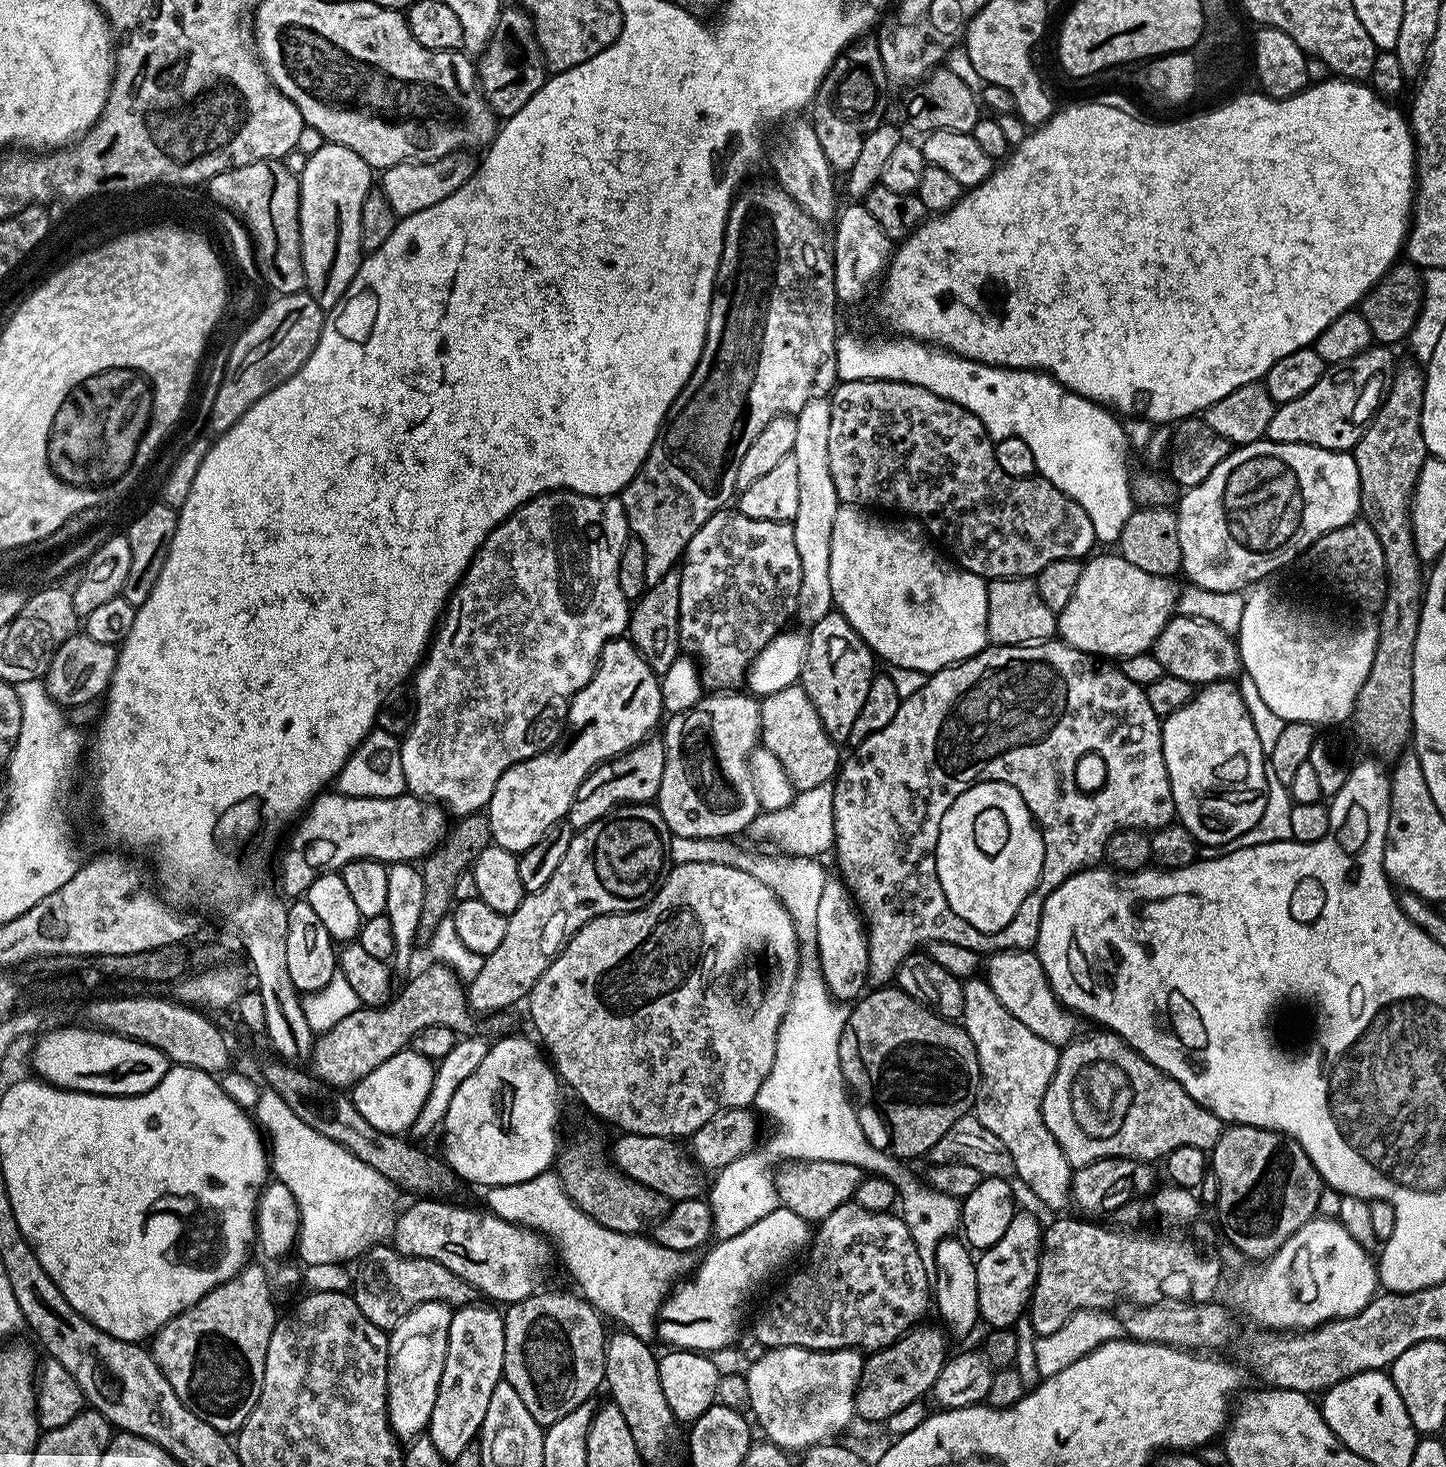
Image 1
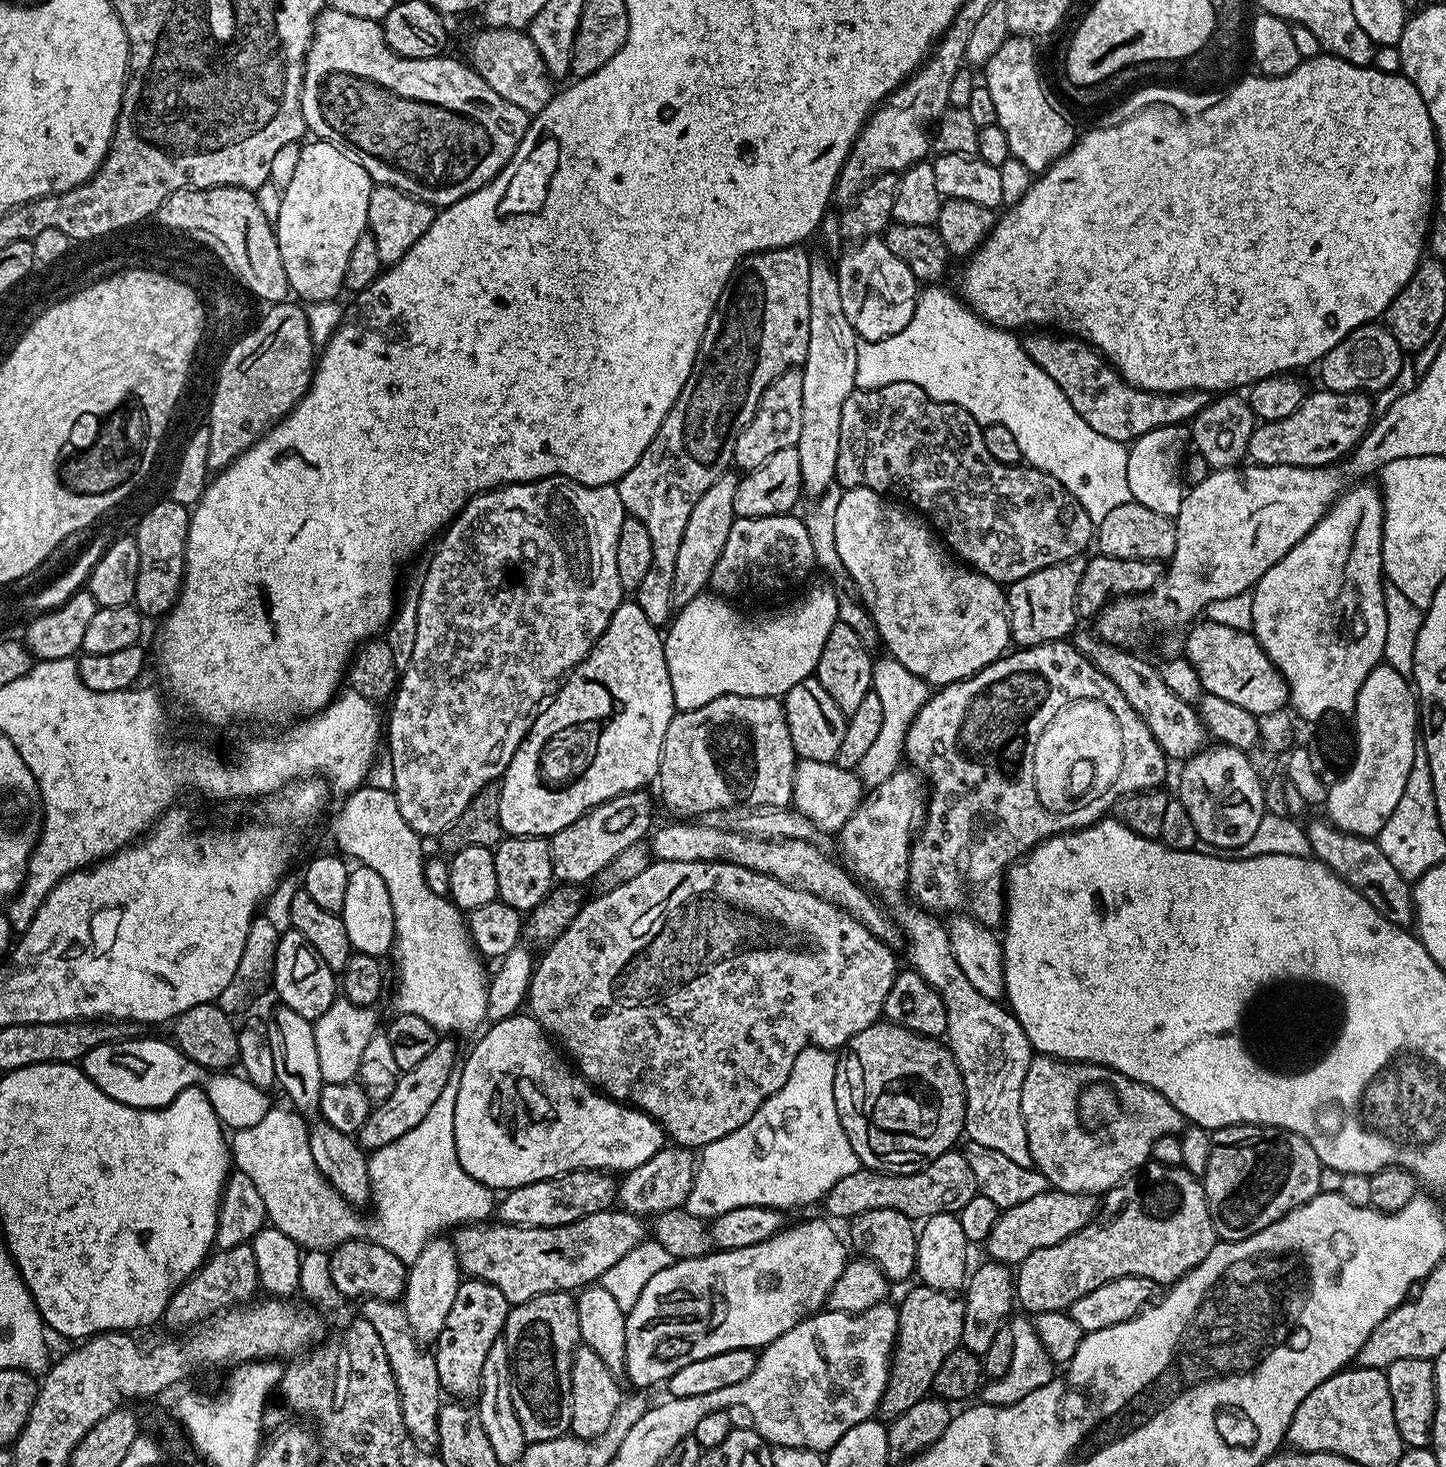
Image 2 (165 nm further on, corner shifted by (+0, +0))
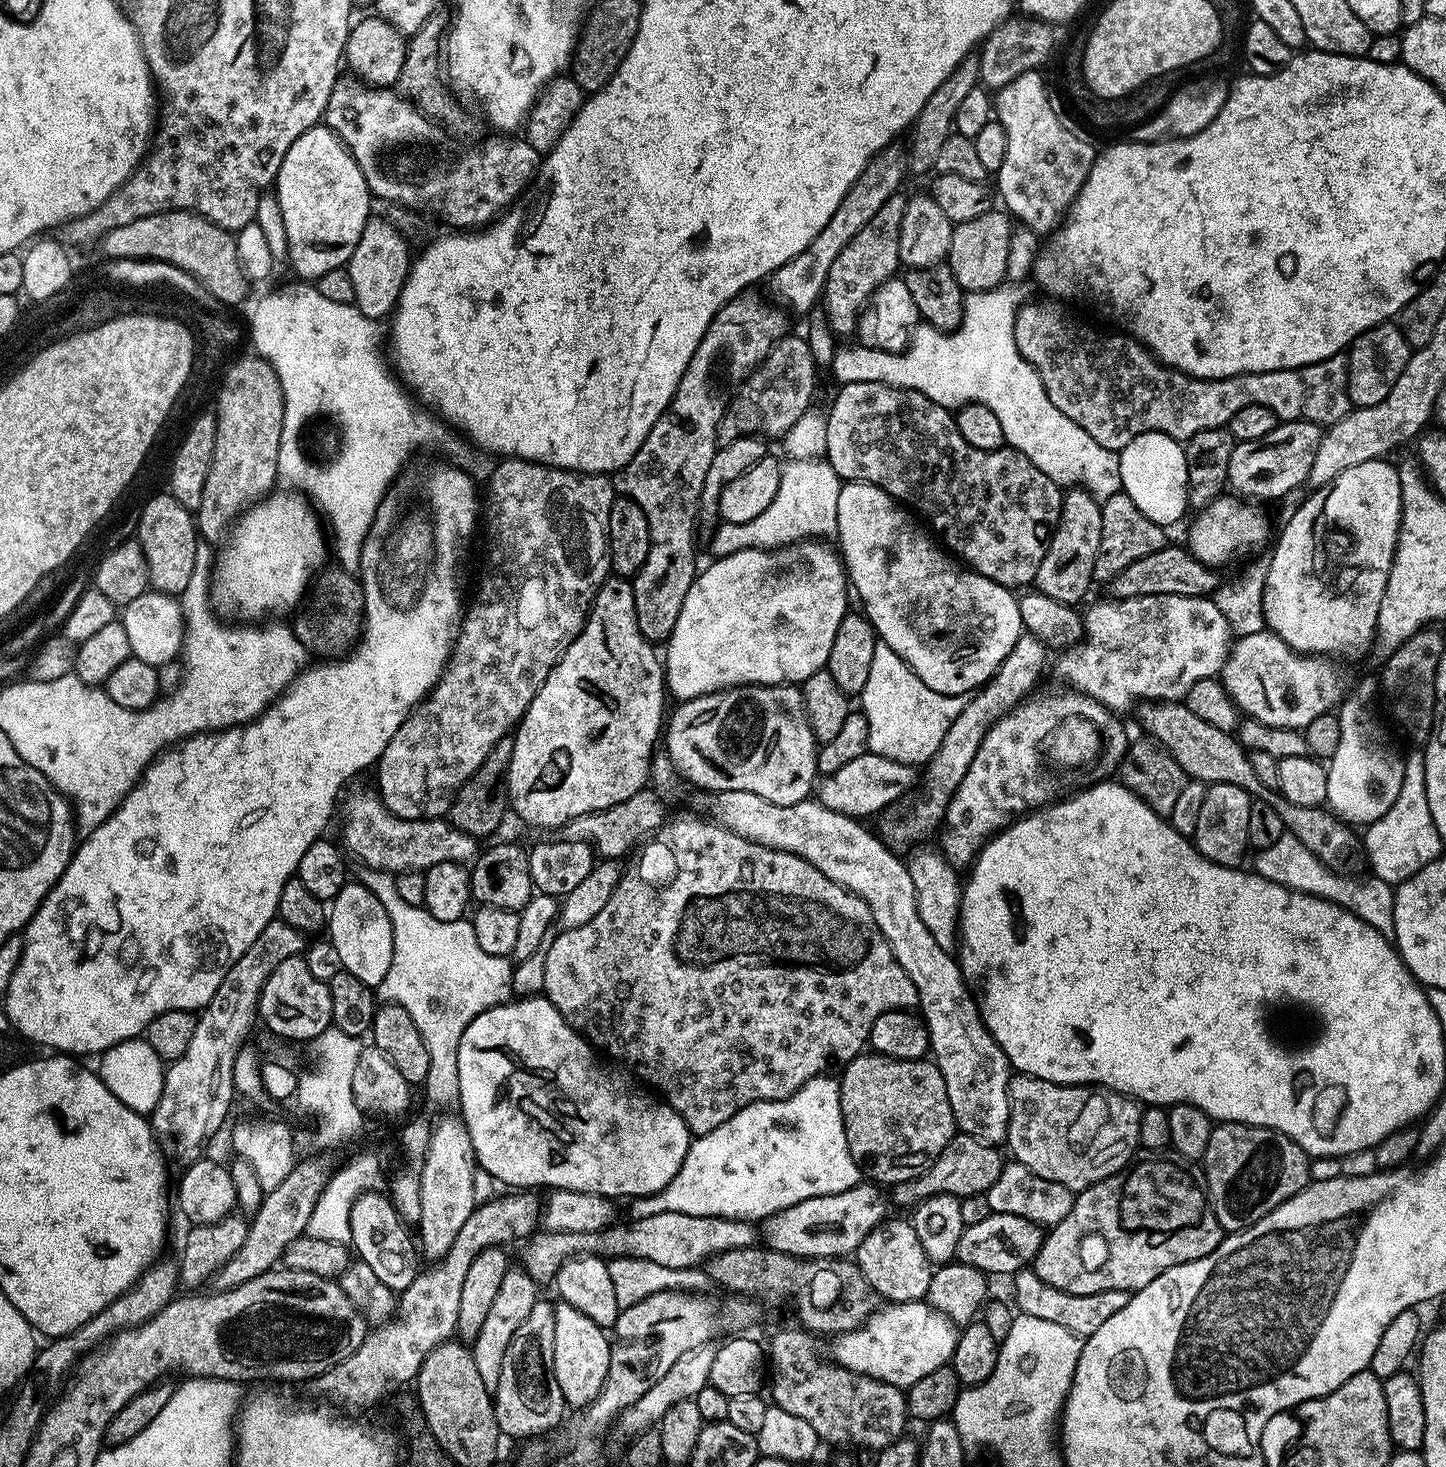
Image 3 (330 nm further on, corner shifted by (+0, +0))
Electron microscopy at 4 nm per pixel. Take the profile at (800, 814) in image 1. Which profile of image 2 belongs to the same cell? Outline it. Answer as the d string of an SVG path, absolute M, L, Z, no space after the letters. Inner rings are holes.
M891 654L877 659L872 666L872 691L878 694L882 702L882 727L874 746L863 756L858 769L858 775L865 787L877 788L886 778L890 778L901 767L905 759L904 743L906 734L922 706L928 701L930 688L925 681L918 679L902 662L898 662ZM901 760L901 761L900 761Z

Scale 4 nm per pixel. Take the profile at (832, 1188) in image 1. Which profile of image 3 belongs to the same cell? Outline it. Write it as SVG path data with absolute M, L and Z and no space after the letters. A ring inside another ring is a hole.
M957 1134L952 1141L942 1150L942 1154L918 1178L907 1180L901 1184L893 1184L890 1188L890 1200L893 1205L901 1204L902 1207L911 1209L913 1206L928 1200L931 1196L982 1196L988 1193L990 1186L998 1182L1006 1160L1000 1157L999 1147L984 1144L978 1138Z

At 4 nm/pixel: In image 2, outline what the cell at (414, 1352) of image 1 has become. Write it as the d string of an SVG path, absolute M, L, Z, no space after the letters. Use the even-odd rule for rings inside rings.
M433 1238L422 1254L418 1254L418 1259L407 1265L408 1285L404 1287L402 1303L406 1318L410 1318L410 1330L414 1330L416 1339L421 1342L434 1342L442 1334L446 1314L450 1314L450 1306L454 1306L454 1294L458 1294L462 1279L460 1264L456 1261L456 1247L451 1239L440 1239L444 1238Z

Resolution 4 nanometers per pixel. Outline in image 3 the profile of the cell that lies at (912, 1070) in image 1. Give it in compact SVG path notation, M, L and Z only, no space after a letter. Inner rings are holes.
M861 1054L843 1065L838 1079L850 1154L861 1173L877 1185L891 1186L918 1178L930 1170L930 1166L934 1166L942 1150L946 1150L952 1137L957 1135L954 1110L950 1110L950 1094L946 1094L946 1078L942 1078L942 1070L938 1070L931 1059L895 1060L889 1056Z

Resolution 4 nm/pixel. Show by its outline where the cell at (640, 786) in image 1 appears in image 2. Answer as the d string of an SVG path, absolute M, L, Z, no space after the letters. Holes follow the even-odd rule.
M647 791L624 792L591 808L582 818L570 822L550 838L552 875L564 884L584 884L607 864L612 864L627 848L649 835L652 824L652 800ZM652 824L652 825L651 825ZM649 827L649 828L648 828Z

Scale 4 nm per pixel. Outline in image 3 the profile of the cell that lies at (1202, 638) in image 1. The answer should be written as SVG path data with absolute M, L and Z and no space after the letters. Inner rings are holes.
M1262 631L1258 634L1246 634L1239 637L1228 651L1228 661L1224 664L1222 683L1237 709L1245 717L1266 722L1266 726L1282 726L1283 728L1299 728L1303 730L1314 722L1314 718L1322 718L1322 714L1339 709L1345 695L1344 676L1336 664L1331 664L1328 656L1313 656L1303 652L1295 652L1282 638L1273 632Z

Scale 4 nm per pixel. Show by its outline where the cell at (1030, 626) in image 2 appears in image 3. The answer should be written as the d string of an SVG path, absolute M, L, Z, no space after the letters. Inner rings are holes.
M1072 486L1064 492L1064 509L1060 512L1060 522L1056 526L1056 531L1052 534L1052 539L1048 542L1048 549L1046 554L1042 558L1042 566L1038 566L1038 574L1034 581L1035 591L1046 594L1050 598L1054 598L1058 602L1063 604L1071 604L1073 606L1079 605L1079 600L1083 598L1088 592L1088 587L1094 584L1092 578L1092 571L1094 570L1094 558L1098 558L1098 542L1102 542L1102 514L1100 513L1101 501L1098 501L1092 497L1092 495L1082 487Z

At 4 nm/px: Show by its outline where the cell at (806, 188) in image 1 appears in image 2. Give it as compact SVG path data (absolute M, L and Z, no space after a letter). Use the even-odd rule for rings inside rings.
M813 255L810 259L810 346L802 365L802 434L796 443L798 459L802 462L803 491L807 495L809 492L812 498L821 496L836 479L842 406L846 406L846 398L850 398L850 394L857 391L857 343L854 326L850 326L850 318L846 318L846 310L842 307L842 290L838 290L838 274L833 261L828 261L824 256Z

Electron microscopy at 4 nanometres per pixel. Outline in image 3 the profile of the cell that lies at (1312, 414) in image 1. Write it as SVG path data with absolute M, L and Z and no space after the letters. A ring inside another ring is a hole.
M1285 420L1277 423L1276 428L1263 438L1239 441L1234 454L1230 454L1227 487L1237 497L1248 502L1276 500L1294 491L1308 479L1314 466L1314 456L1318 454L1321 435L1319 424L1305 420Z

